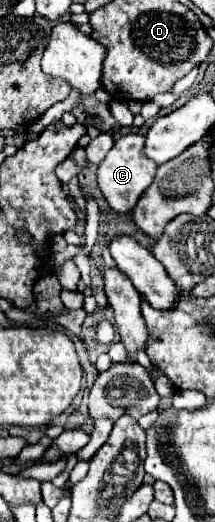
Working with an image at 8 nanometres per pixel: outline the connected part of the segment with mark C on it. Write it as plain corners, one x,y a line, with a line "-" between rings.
141,134
121,136
113,144
113,148
109,150
109,154
105,156
105,160
97,168
97,184
99,184
99,190
103,192
105,200
109,202
109,206
115,212
131,212
135,208
139,196
153,182
157,164
153,164
151,160
145,158
143,146
145,146
145,136
141,136

